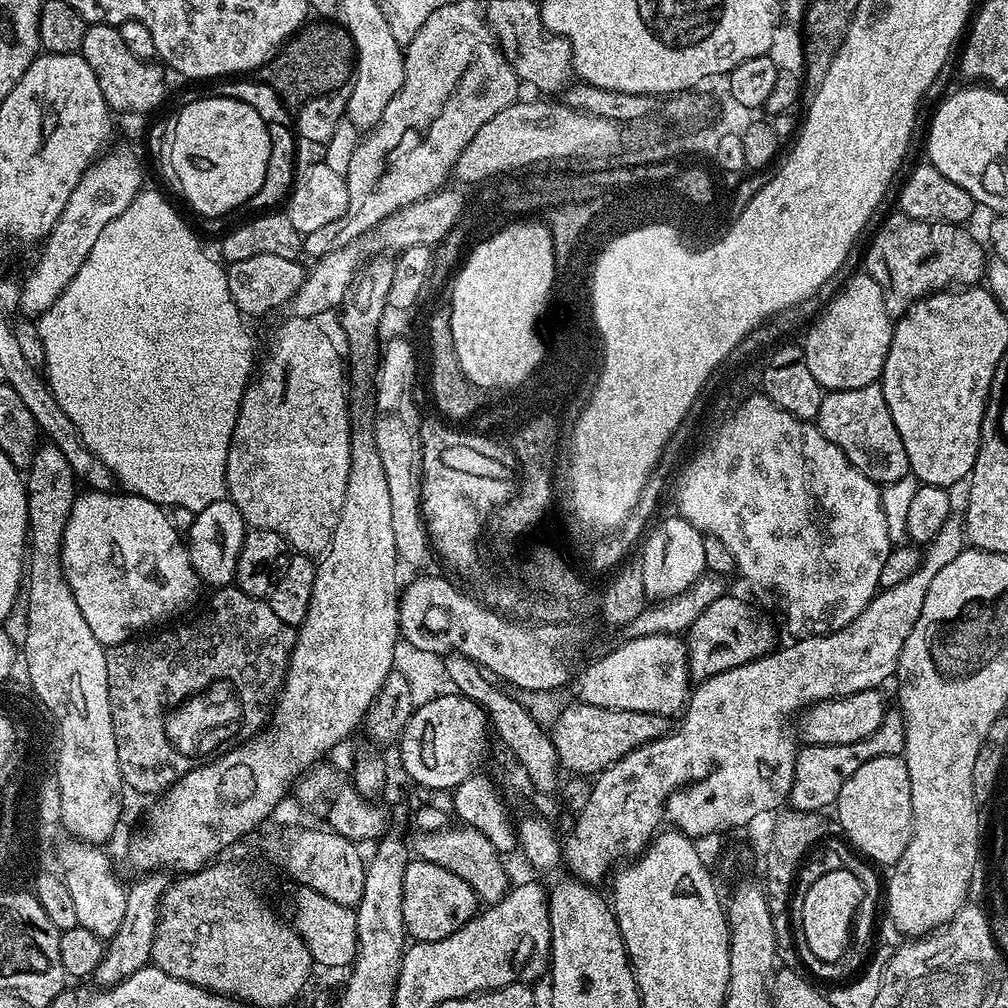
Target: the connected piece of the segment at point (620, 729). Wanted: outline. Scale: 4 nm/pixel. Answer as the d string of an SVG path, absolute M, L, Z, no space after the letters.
M581 702L573 703L563 707L561 716L550 729L561 769L569 768L572 774L599 774L614 762L618 762L618 758L630 754L630 750L657 740L670 730L670 720L666 716L634 710L604 709Z

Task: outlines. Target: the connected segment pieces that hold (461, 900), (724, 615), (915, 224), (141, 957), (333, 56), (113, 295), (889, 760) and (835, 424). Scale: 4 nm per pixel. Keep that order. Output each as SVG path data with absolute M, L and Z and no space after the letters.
M416 858L409 863L404 874L402 910L407 935L413 941L445 940L477 915L478 901L474 890L465 880L458 878L458 874L450 874L450 870L442 866Z
M725 594L699 614L688 628L686 643L689 677L701 682L768 655L777 647L778 641L770 625L756 621L751 610L738 597Z
M892 214L888 216L875 229L872 236L872 245L864 256L864 264L867 275L878 282L884 291L886 302L886 314L893 318L905 316L908 309L918 300L925 296L931 296L934 292L942 292L951 289L953 286L976 286L985 279L986 260L980 257L985 245L980 245L974 237L968 233L967 227L958 224L931 224L925 220L915 220L903 214Z
M160 870L141 875L136 879L140 880L127 885L126 918L120 929L107 941L102 962L96 967L94 980L97 980L95 982L97 985L116 984L119 980L123 980L125 976L149 967L152 958L152 947L154 946L156 923L160 917L160 900L164 897L164 891L168 889L170 880Z
M320 20L316 23L309 23L290 36L258 74L259 79L275 90L280 100L292 110L312 97L339 91L349 83L355 69L355 52L349 32L338 22Z
M141 190L131 202L130 206L128 206L126 210L122 210L122 214L118 214L118 218L114 218L114 222L110 222L110 226L106 226L106 230L102 230L101 236L98 237L98 242L94 242L94 247L91 248L90 254L86 254L86 262L82 262L82 270L78 270L78 274L74 274L70 286L66 286L66 290L62 290L62 294L54 302L54 306L50 306L50 310L44 312L43 315L38 318L40 337L42 338L42 346L44 347L42 368L45 368L43 368L43 371L46 373L46 381L49 390L53 392L53 396L57 399L58 405L66 412L66 417L74 422L74 426L77 427L78 434L81 436L84 445L109 468L115 476L115 479L119 481L127 491L131 492L132 495L146 498L150 502L159 504L168 510L173 510L172 508L185 508L188 514L195 514L206 510L206 506L210 506L210 502L218 502L227 497L226 458L230 450L230 438L234 434L234 426L236 425L238 410L240 409L244 392L247 390L250 379L254 374L254 364L252 368L252 336L248 333L247 326L244 325L244 323L246 323L246 317L244 313L238 310L234 298L230 298L230 286L228 285L228 274L225 265L221 263L219 259L216 260L211 260L211 258L204 253L204 248L200 245L199 238L192 233L191 226L176 213L175 206L172 205L162 193Z
M903 755L874 757L859 766L842 786L841 793L836 798L834 812L839 831L844 831L845 838L862 855L869 856L876 864L885 864L885 866L896 864L898 858L902 858L912 837L912 795L908 767Z
M879 383L829 391L822 398L814 423L859 472L876 484L898 482L898 478L909 475L906 446L902 446L902 434L898 434L898 426L894 426L894 418L890 418L890 406L886 406Z

